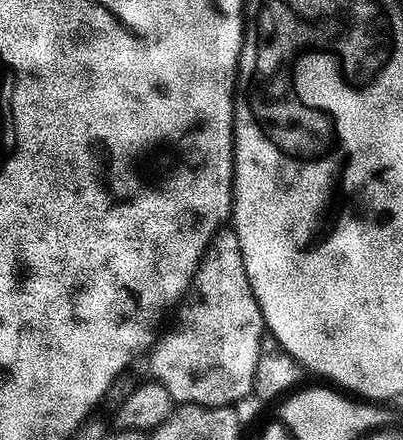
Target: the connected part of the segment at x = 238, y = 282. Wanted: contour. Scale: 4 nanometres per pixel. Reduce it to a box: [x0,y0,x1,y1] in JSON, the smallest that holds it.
[149,227,265,407]

